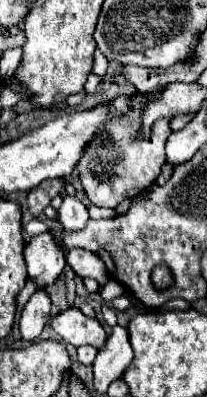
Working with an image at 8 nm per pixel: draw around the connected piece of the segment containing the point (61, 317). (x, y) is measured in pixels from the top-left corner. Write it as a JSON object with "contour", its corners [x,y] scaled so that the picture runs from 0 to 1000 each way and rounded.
{"contour":[[[329,776],[290,786],[251,806],[251,831],[280,841],[280,851],[367,877],[435,866],[483,882],[483,872],[502,872],[512,861],[512,836],[483,811],[464,801],[406,796],[377,776]]]}

